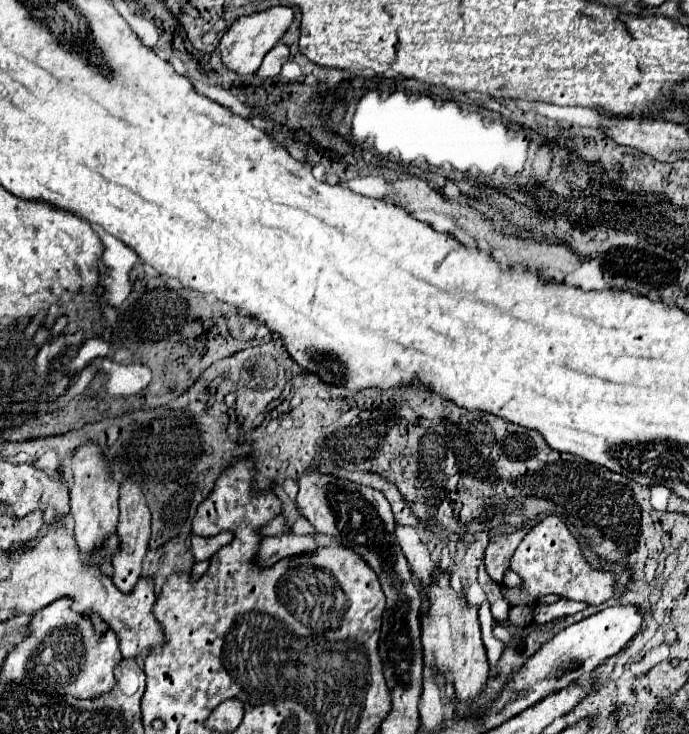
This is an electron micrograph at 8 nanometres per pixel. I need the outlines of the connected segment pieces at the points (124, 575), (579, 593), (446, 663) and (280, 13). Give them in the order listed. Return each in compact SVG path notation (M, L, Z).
M126 480L120 486L120 520L118 520L118 552L112 558L114 564L114 576L112 582L116 584L116 588L120 588L120 592L132 592L132 588L136 586L136 582L142 578L142 560L144 554L148 550L148 540L150 540L150 512L144 500L144 494L140 492L140 488L136 488L136 484L132 484L132 480Z
M548 516L542 524L532 528L520 546L514 552L512 558L512 570L522 576L524 586L522 588L502 588L504 598L514 606L514 604L528 604L536 600L538 596L546 594L558 594L560 598L570 598L570 600L580 600L586 604L602 604L614 594L614 578L610 572L602 570L592 570L580 552L578 542L574 536L568 532L564 522L556 516Z
M438 572L434 576L434 584L420 588L420 592L428 598L428 612L422 616L422 646L424 646L424 662L438 672L452 672L454 674L454 692L458 700L474 698L484 686L488 678L488 658L486 648L480 638L480 622L478 610L468 608L464 600L454 590L444 590L446 574Z
M274 6L264 12L242 16L242 20L232 24L232 28L228 28L228 32L220 40L218 48L222 54L222 64L234 70L236 74L254 74L260 68L266 52L270 52L276 46L276 42L282 38L282 34L288 30L288 26L292 24L292 18L294 18L294 12L286 6Z

